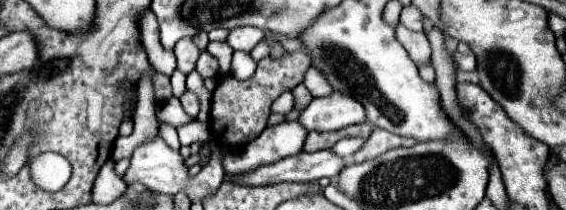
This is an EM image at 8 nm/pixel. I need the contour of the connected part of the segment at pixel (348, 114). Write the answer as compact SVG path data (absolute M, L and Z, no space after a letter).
M333 90L325 98L313 98L301 112L299 122L307 130L339 130L349 124L367 122L365 108L353 96Z

